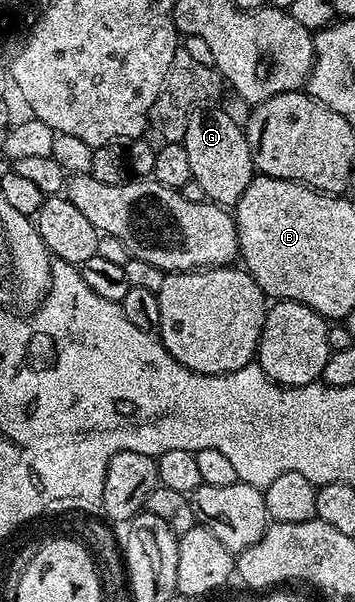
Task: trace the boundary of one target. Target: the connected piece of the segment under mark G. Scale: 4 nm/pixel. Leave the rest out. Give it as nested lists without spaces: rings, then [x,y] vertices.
[[[200,107],[192,113],[181,143],[189,154],[191,180],[205,191],[207,200],[224,207],[234,206],[256,172],[247,135],[241,126],[233,123],[219,107]]]

